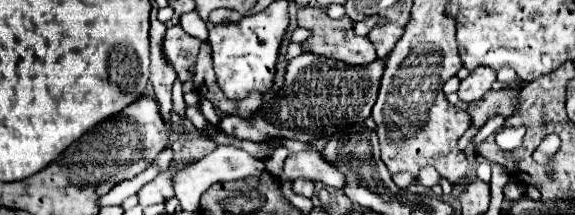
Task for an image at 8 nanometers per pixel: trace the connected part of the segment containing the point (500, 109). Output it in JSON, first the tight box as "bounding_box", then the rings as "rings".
{"bounding_box":[459,83,523,151],"rings":[[[523,83],[517,85],[515,91],[489,91],[487,97],[481,97],[479,101],[473,101],[471,105],[467,105],[467,113],[471,115],[473,119],[473,125],[471,129],[459,139],[459,149],[463,151],[469,143],[471,143],[471,137],[495,115],[505,115],[505,117],[511,117],[515,113],[515,107],[517,107],[517,97],[519,97],[519,91],[521,91]]]}

